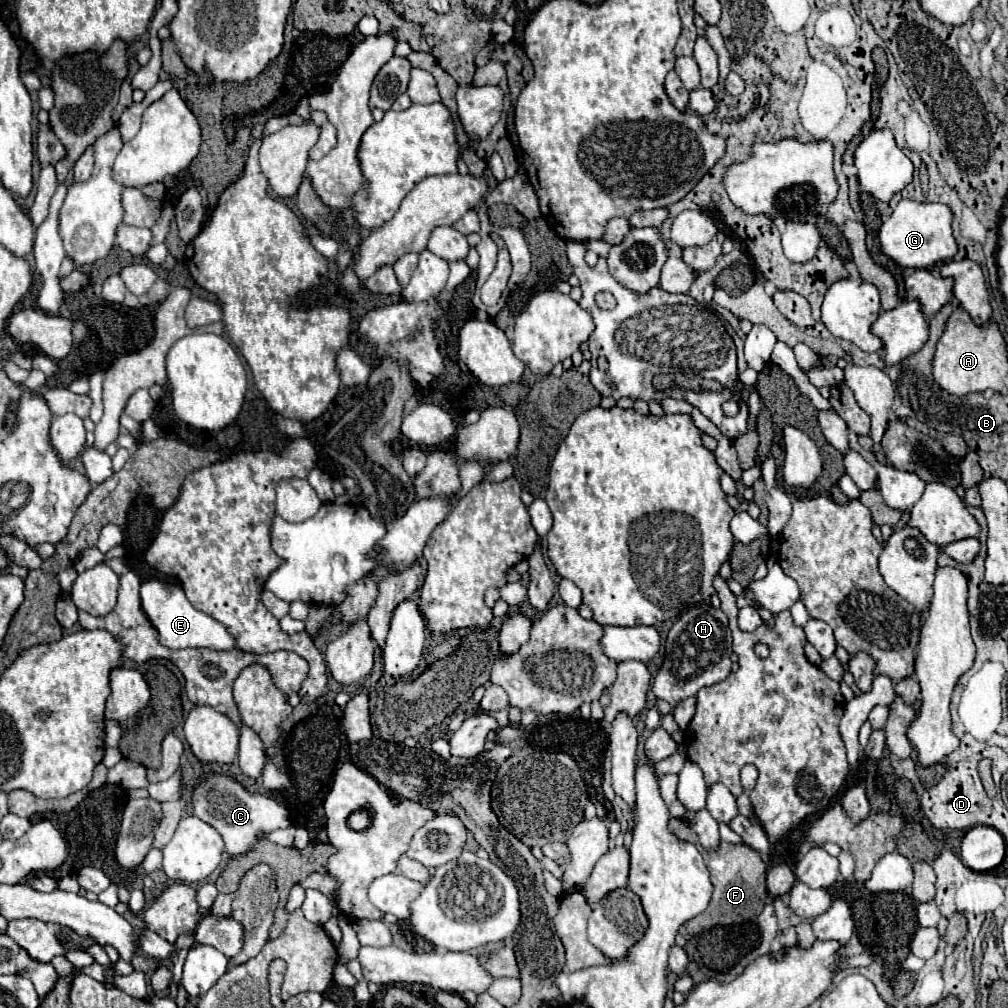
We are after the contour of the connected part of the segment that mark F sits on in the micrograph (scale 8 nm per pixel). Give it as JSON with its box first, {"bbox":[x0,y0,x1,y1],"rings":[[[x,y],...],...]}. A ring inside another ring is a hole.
{"bbox":[668,819,768,935],"rings":[[[672,819],[668,823],[668,827],[672,827],[674,835],[678,835],[680,839],[690,841],[698,847],[698,851],[702,853],[702,857],[708,865],[712,885],[714,885],[714,893],[712,893],[708,909],[686,923],[686,931],[690,935],[696,935],[696,933],[716,927],[716,925],[732,925],[732,923],[748,921],[748,919],[752,919],[752,915],[756,915],[756,911],[760,911],[760,907],[764,907],[764,899],[768,897],[766,863],[762,861],[758,851],[754,851],[746,843],[726,843],[726,841],[720,841],[720,845],[714,849],[704,849],[698,841],[698,835],[692,831],[692,827],[686,821]]]}

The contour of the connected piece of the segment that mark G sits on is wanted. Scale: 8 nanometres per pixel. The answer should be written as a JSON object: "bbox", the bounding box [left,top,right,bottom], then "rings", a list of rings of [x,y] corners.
{"bbox":[880,199,958,269],"rings":[[[902,199],[880,227],[882,253],[894,259],[898,265],[914,269],[932,267],[936,261],[952,259],[958,253],[958,245],[952,235],[952,219],[954,213],[944,203],[920,203]]]}

